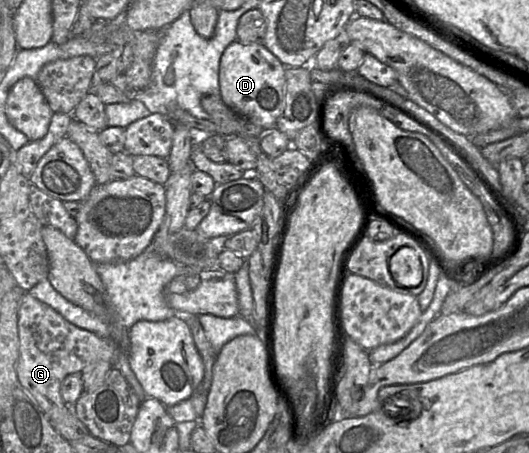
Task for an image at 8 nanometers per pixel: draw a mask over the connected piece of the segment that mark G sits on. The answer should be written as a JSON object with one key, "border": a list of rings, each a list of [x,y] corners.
{"border":[[[24,293],[19,303],[17,330],[18,330],[18,340],[19,340],[18,359],[16,364],[18,385],[22,387],[36,401],[36,403],[39,405],[39,407],[42,409],[42,411],[45,413],[48,419],[50,418],[54,410],[58,410],[59,407],[63,407],[65,404],[60,394],[60,386],[61,386],[61,382],[64,380],[66,376],[74,372],[82,372],[82,370],[86,366],[100,360],[109,361],[112,364],[112,368],[113,368],[113,363],[116,362],[116,351],[118,346],[112,339],[105,339],[103,337],[96,335],[91,331],[88,331],[86,329],[71,324],[67,320],[65,320],[57,311],[51,308],[49,305],[37,300],[36,298],[34,298],[28,293]]]}

